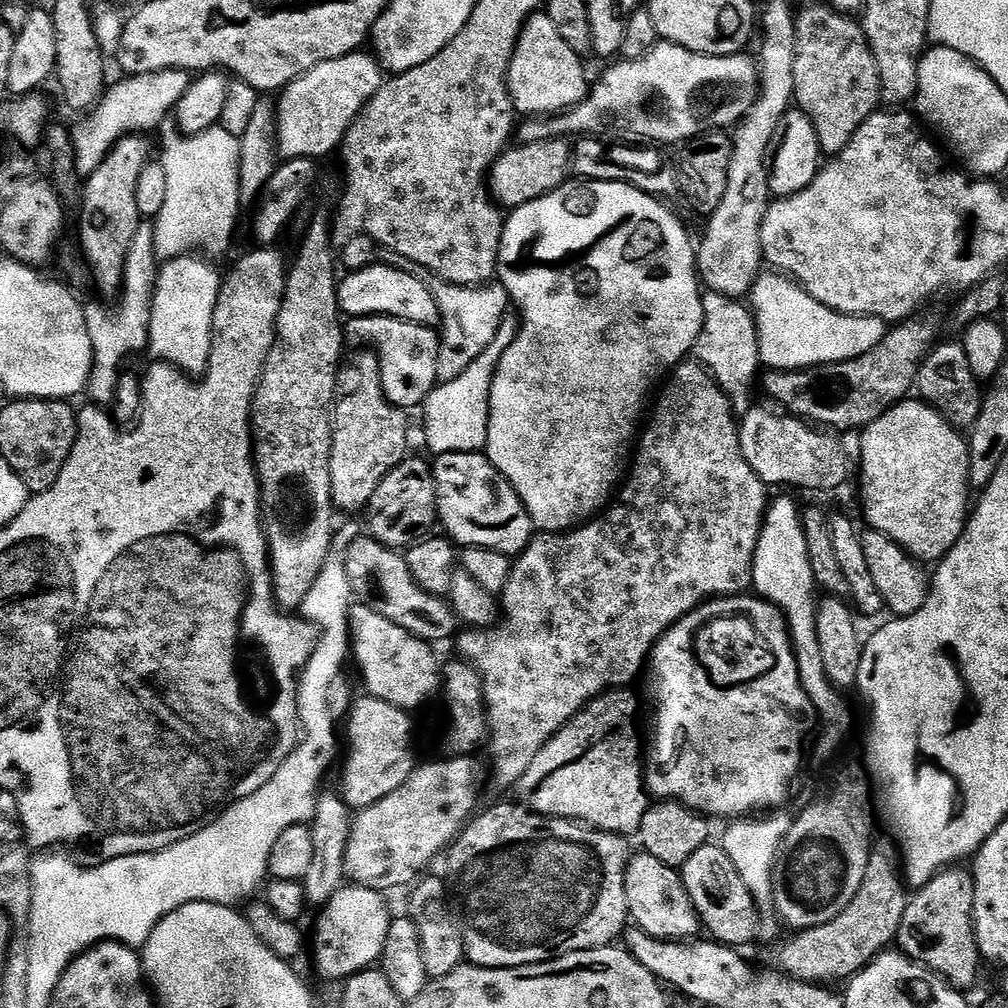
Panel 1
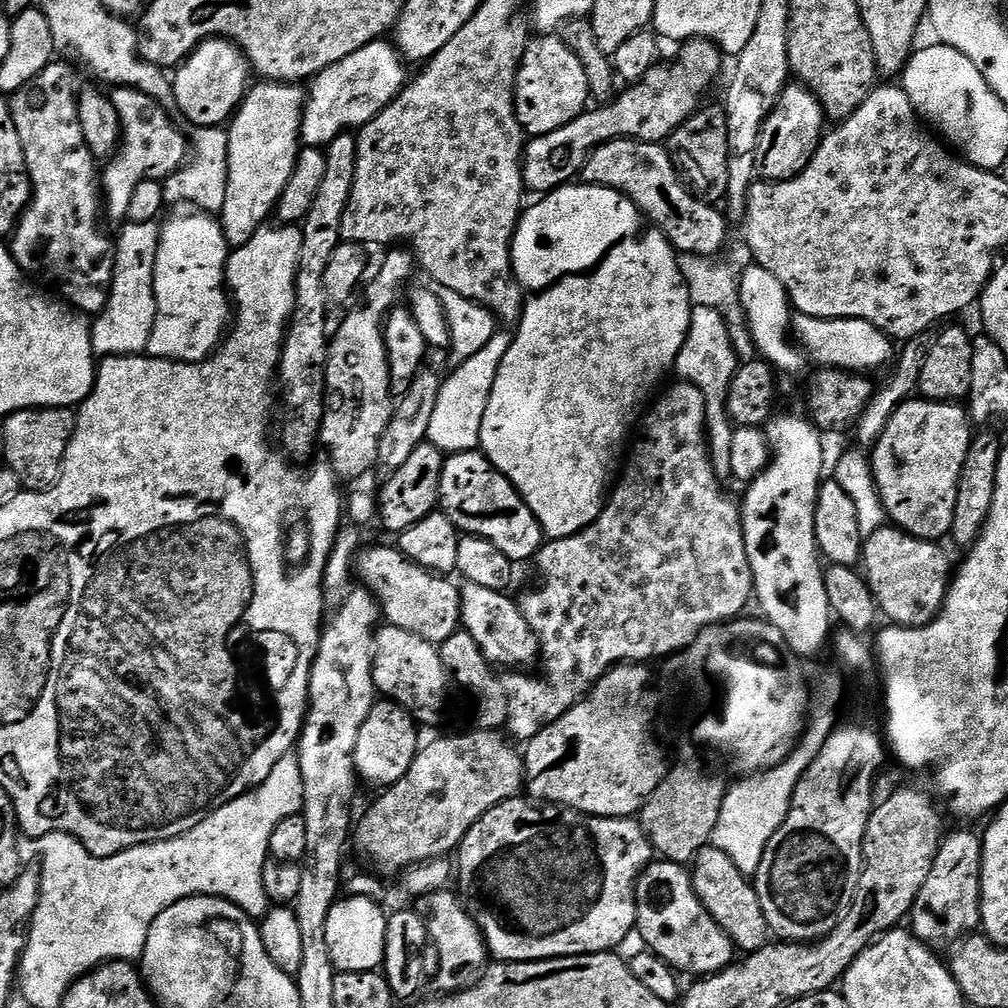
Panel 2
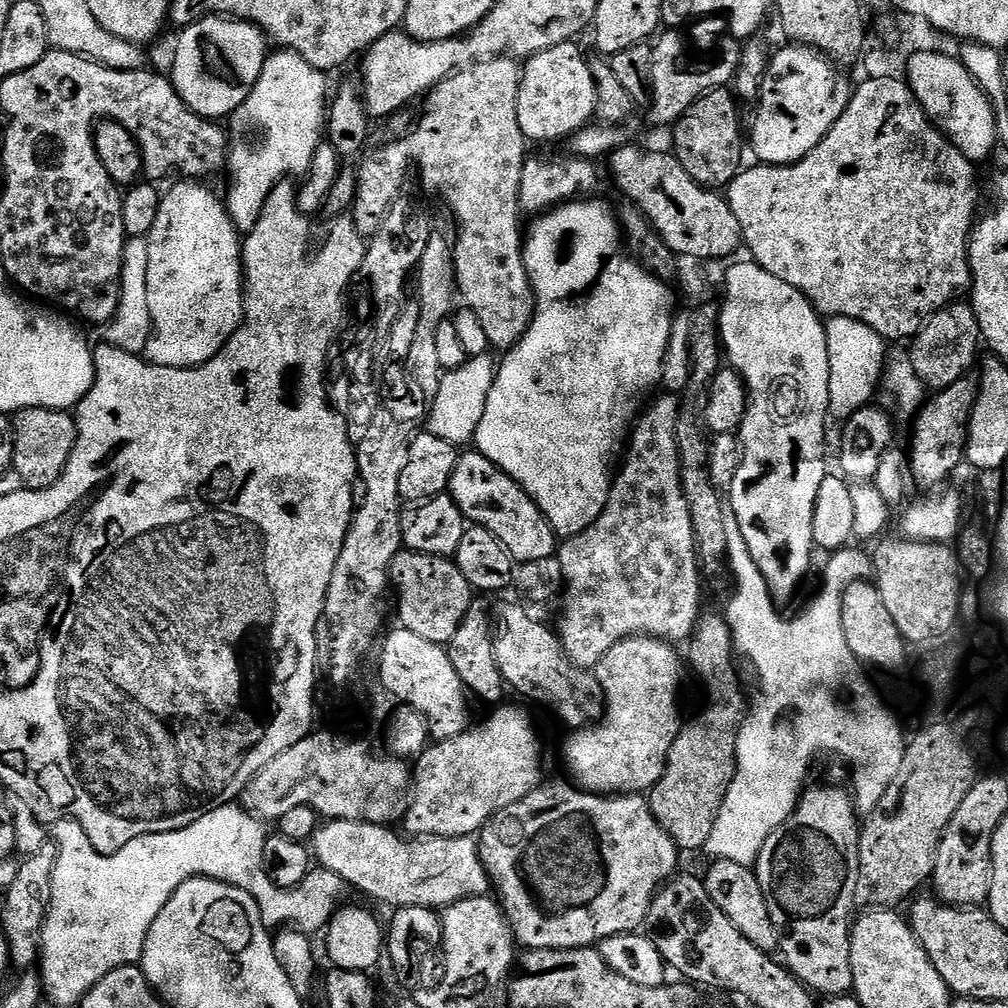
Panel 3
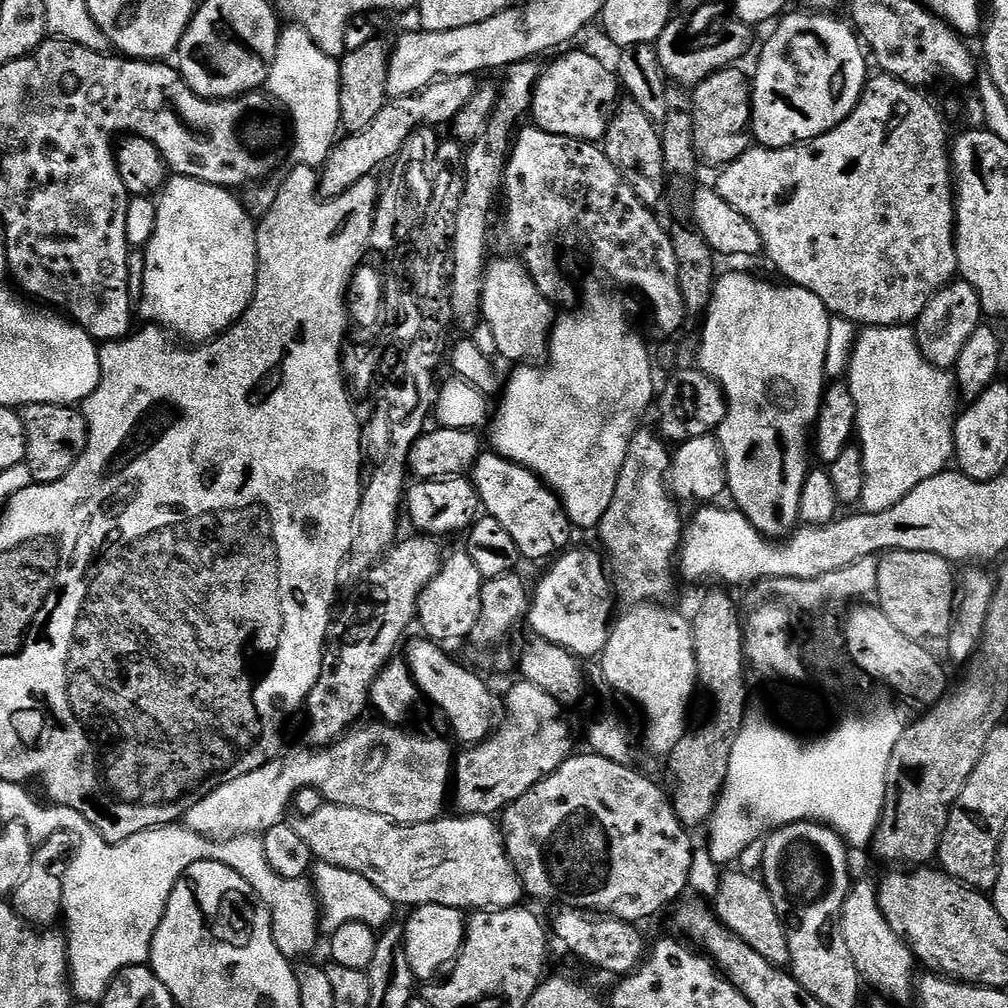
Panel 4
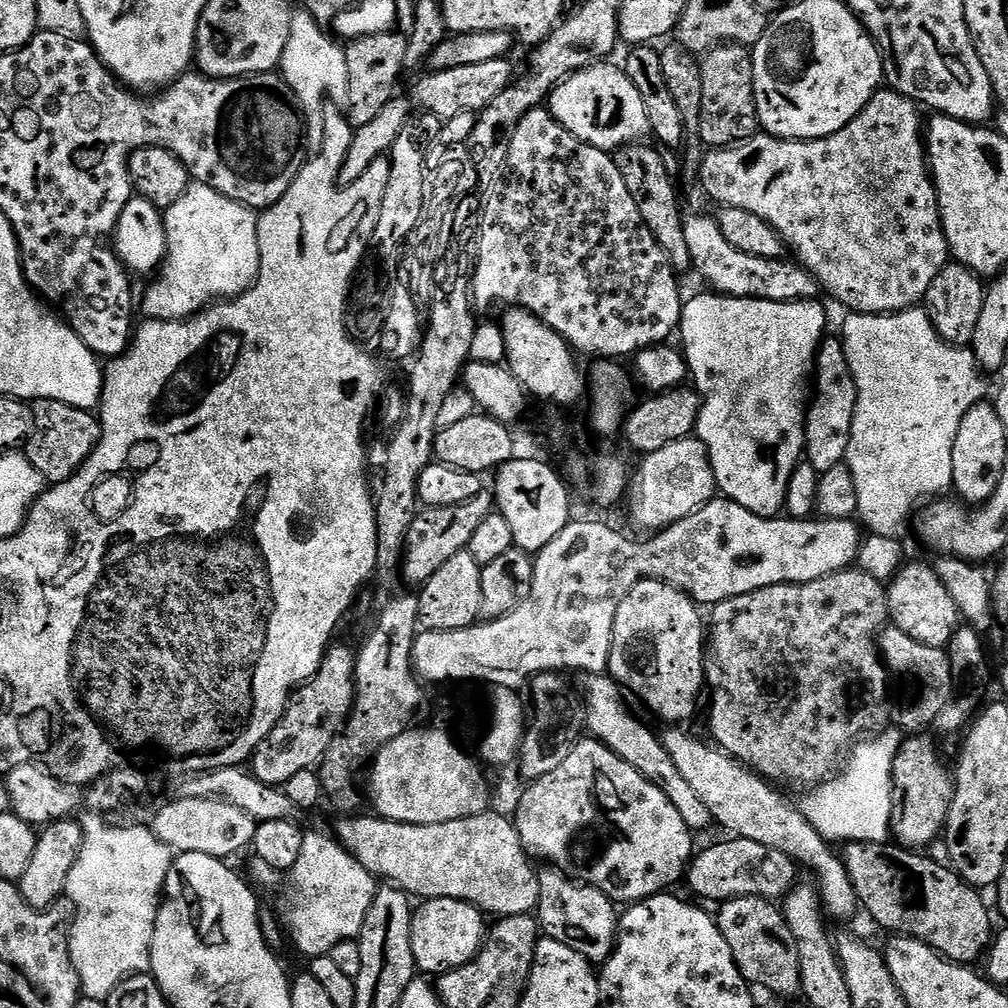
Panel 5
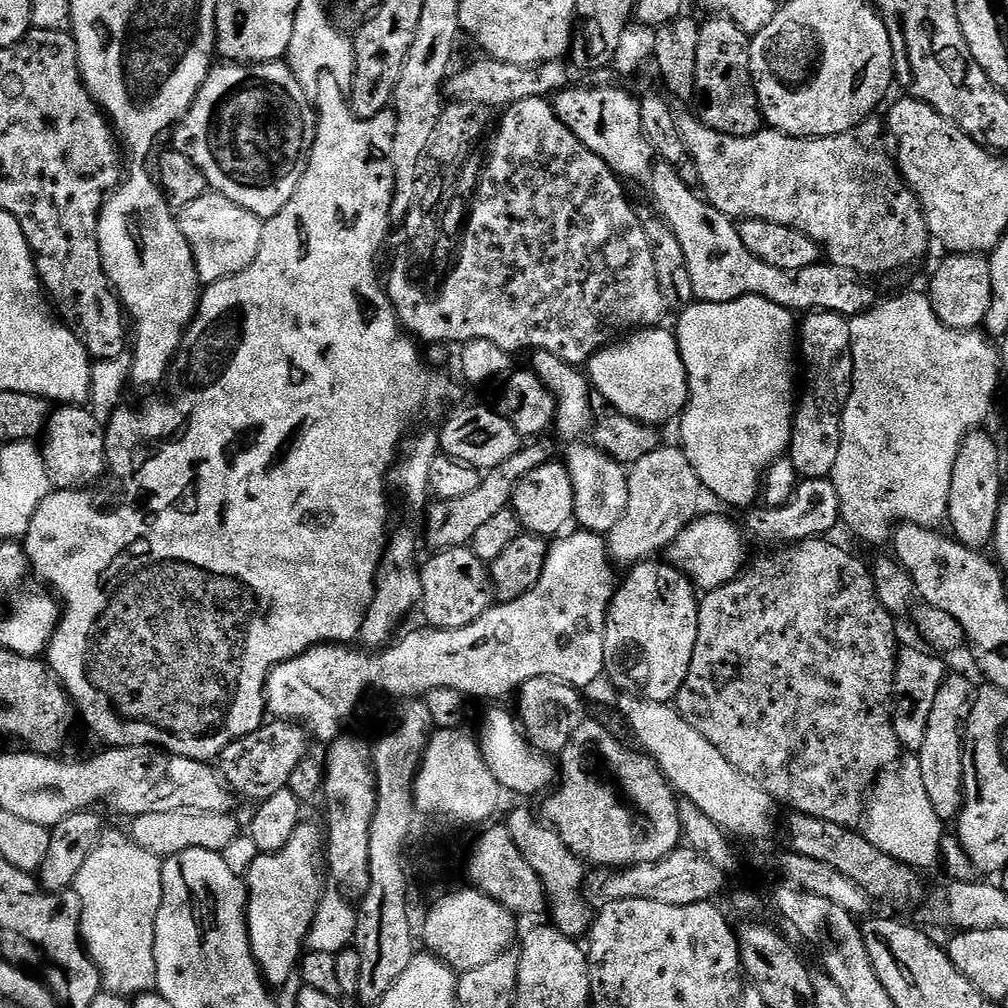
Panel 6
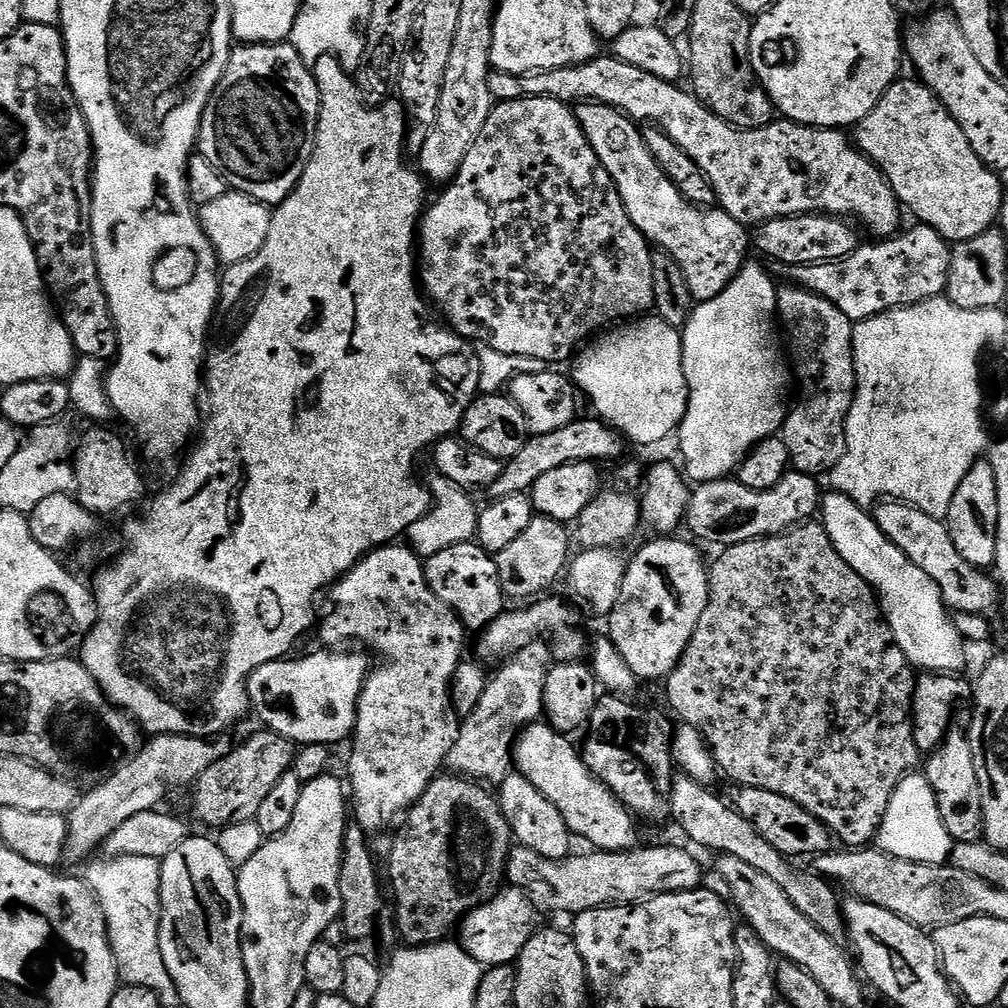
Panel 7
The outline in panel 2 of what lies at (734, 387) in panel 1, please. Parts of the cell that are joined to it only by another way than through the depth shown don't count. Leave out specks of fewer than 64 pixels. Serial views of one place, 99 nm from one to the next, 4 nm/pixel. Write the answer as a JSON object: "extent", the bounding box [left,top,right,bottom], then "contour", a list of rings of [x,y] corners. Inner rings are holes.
{"extent":[674,306,740,449],"contour":[[[695,306],[692,310],[691,326],[679,351],[674,372],[681,381],[698,386],[707,408],[707,427],[713,443],[728,449],[733,445],[734,426],[728,417],[729,384],[739,368],[740,361],[733,348],[723,315],[708,306]]]}

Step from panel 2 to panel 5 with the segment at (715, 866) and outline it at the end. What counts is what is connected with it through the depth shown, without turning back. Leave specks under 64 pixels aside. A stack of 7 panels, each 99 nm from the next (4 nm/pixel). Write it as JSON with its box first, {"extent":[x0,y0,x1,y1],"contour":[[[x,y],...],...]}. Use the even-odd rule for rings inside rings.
{"extent":[715,896,802,997],"contour":[[[757,896],[725,900],[719,908],[720,912],[715,913],[716,924],[722,930],[722,938],[726,938],[734,954],[734,962],[749,985],[757,989],[765,988],[776,996],[799,997],[802,986],[800,955],[783,911],[773,901]]]}

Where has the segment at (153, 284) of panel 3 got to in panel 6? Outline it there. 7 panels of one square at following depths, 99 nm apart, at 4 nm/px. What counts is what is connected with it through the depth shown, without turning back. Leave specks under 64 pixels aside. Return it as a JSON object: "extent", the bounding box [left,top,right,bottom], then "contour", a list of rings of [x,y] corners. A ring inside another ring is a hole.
{"extent":[178,191,264,285],"contour":[[[209,191],[202,198],[190,202],[190,206],[179,209],[178,219],[186,242],[190,242],[196,269],[205,285],[238,274],[246,270],[250,262],[254,262],[262,242],[264,225],[257,216],[250,214],[250,210],[230,202],[230,198]]]}

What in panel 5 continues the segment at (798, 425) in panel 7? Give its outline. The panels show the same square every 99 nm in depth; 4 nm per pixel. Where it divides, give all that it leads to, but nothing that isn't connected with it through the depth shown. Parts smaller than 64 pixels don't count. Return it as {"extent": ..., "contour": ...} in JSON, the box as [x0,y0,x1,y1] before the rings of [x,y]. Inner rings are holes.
{"extent":[804,339,856,472],"contour":[[[825,339],[816,351],[814,387],[804,414],[804,456],[807,464],[814,466],[816,472],[834,470],[834,466],[845,463],[855,405],[856,383],[846,362],[843,339]]]}

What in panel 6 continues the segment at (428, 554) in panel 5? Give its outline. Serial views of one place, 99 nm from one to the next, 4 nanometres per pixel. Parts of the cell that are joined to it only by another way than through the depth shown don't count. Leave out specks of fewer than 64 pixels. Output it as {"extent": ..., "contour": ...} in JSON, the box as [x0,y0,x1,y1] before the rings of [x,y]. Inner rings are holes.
{"extent":[426,438,552,550],"contour":[[[548,438],[533,439],[521,446],[518,454],[514,454],[514,458],[506,458],[506,462],[502,462],[502,466],[487,469],[481,475],[477,488],[471,494],[453,500],[437,499],[435,502],[429,503],[426,515],[428,515],[428,540],[433,544],[431,547],[443,550],[471,545],[474,534],[478,534],[479,528],[489,518],[495,518],[504,508],[511,505],[514,490],[522,482],[522,478],[526,478],[526,474],[530,474],[530,470],[549,463],[552,459],[552,444]]]}

